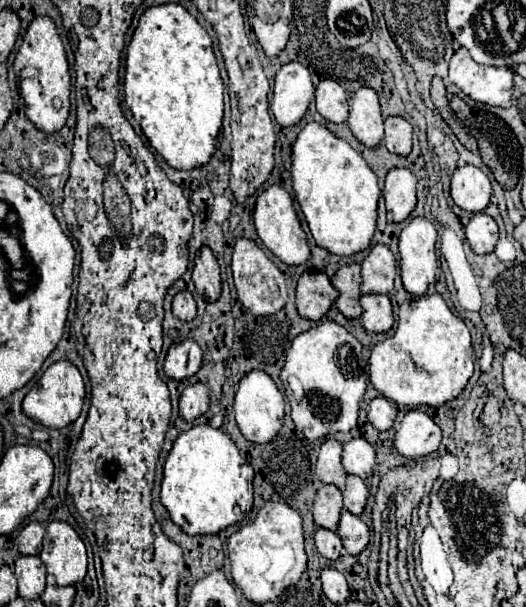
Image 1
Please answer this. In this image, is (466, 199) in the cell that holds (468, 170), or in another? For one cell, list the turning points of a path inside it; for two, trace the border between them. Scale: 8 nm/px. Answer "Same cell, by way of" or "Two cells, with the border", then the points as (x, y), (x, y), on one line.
Same cell, by way of (468, 185)

